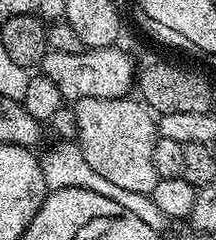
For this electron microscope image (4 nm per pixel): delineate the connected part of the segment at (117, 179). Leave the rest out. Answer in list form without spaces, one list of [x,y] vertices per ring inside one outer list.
[[[130,95],[116,99],[82,97],[73,102],[72,108],[78,132],[76,144],[88,162],[88,167],[92,167],[92,171],[98,172],[103,179],[127,191],[150,193],[159,179],[156,166],[152,163],[156,121],[151,110],[141,100]]]

